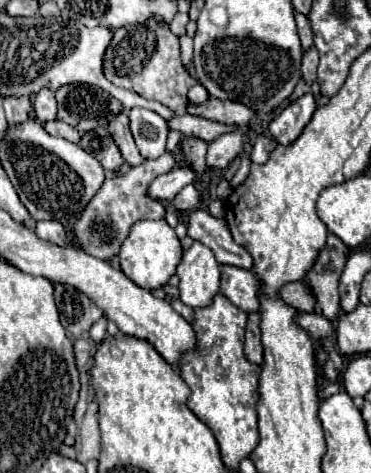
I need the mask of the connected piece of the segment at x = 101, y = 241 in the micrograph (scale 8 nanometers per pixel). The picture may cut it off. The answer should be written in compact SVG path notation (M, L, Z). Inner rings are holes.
M163 153L159 159L145 161L137 167L131 167L131 171L127 171L125 175L107 179L73 225L73 235L77 235L77 245L87 255L93 255L103 261L111 261L113 257L117 257L121 243L127 239L133 223L141 219L163 219L165 207L159 199L149 197L149 183L157 175L169 173L173 165L175 165L175 157L171 153Z

